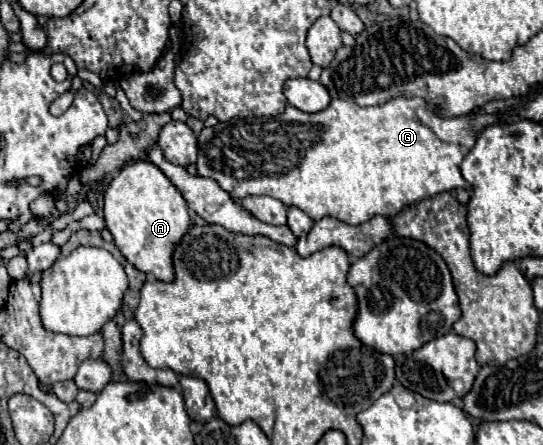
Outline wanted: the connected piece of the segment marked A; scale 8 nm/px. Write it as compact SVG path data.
M132 159L122 165L104 193L104 223L122 255L140 271L160 281L174 281L172 251L190 227L188 205L172 181L150 161Z

